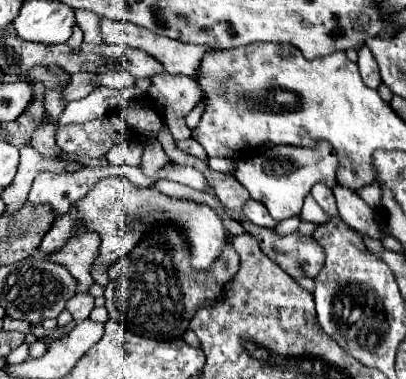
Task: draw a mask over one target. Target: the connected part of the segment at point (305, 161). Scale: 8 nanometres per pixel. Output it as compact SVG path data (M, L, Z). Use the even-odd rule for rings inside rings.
M321 143L321 147L315 147L313 151L301 151L295 147L273 147L271 151L265 151L265 155L241 159L237 163L235 179L249 191L251 199L267 207L269 215L275 221L283 221L301 213L303 199L315 183L325 183L327 187L333 187L337 183L335 169L337 157L333 155L329 143Z

